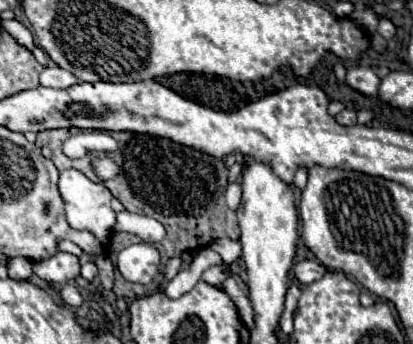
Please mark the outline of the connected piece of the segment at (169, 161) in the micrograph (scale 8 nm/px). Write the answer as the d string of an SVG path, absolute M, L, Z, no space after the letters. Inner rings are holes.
M111 132L111 136L119 144L123 164L121 174L107 180L105 186L125 210L157 218L165 226L167 238L155 246L163 264L183 252L207 248L217 238L239 240L237 214L225 204L227 166L221 160L165 138L131 132Z

